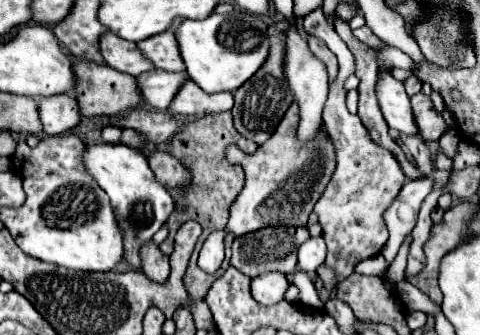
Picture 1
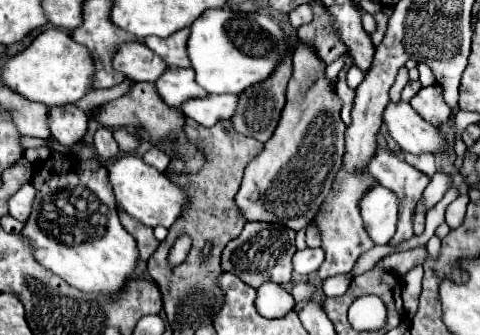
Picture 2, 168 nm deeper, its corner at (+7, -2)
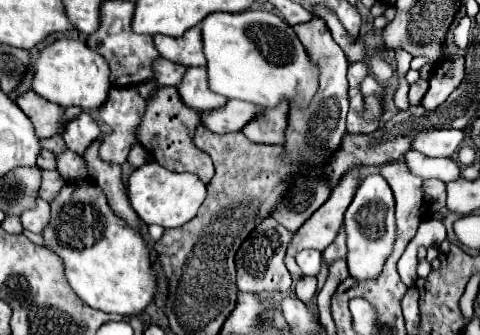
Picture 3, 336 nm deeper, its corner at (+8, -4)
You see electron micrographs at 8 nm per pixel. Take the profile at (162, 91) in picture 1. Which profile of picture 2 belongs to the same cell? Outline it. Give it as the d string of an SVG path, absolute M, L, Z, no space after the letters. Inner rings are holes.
M169 67L159 79L157 79L157 89L163 101L171 107L177 107L189 99L197 97L207 97L205 89L197 85L193 69L179 69L179 67Z

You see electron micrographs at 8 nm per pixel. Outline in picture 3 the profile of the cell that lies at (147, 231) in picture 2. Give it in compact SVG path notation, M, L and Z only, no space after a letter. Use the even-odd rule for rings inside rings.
M96 139L96 143L92 143L82 155L84 161L88 163L88 169L94 177L94 181L100 185L100 189L108 197L112 211L118 217L126 219L128 225L132 225L136 231L142 231L144 223L138 219L136 211L132 211L132 205L128 203L128 197L126 197L126 187L122 183L122 169L116 165L102 163L98 157L98 147L100 147L100 141Z

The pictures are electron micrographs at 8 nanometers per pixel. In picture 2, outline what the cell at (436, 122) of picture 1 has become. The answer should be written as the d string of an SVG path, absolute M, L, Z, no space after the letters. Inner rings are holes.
M431 85L431 87L423 87L413 99L411 99L411 107L431 125L435 127L447 127L449 123L449 115L451 109L443 99L443 87L441 85Z

